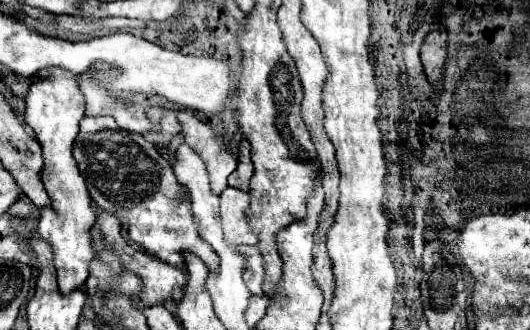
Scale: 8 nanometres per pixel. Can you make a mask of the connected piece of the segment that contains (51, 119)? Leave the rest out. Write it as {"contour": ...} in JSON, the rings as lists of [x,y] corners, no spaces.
{"contour":[[[50,71],[50,77],[30,85],[26,97],[26,123],[32,127],[32,137],[42,147],[44,167],[42,183],[52,199],[52,207],[42,207],[38,221],[38,233],[54,249],[54,263],[58,271],[58,287],[64,295],[82,287],[88,279],[88,263],[94,259],[94,249],[88,241],[88,231],[94,225],[94,211],[90,207],[90,195],[86,183],[72,159],[72,145],[78,135],[78,123],[84,117],[84,93],[78,89],[78,81],[66,71]]]}

